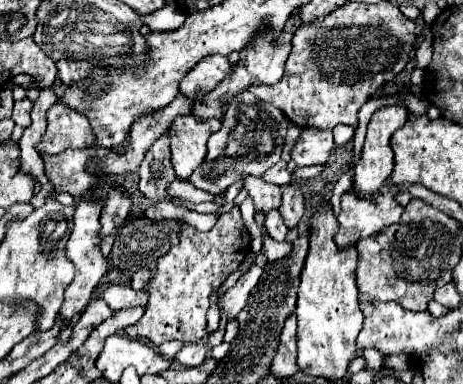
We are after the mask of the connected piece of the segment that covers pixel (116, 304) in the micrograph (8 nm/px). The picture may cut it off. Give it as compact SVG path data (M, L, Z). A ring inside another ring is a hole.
M107 285L107 289L103 291L103 299L113 311L125 309L125 307L143 307L145 309L149 293L133 291L131 287L121 287L121 285Z

